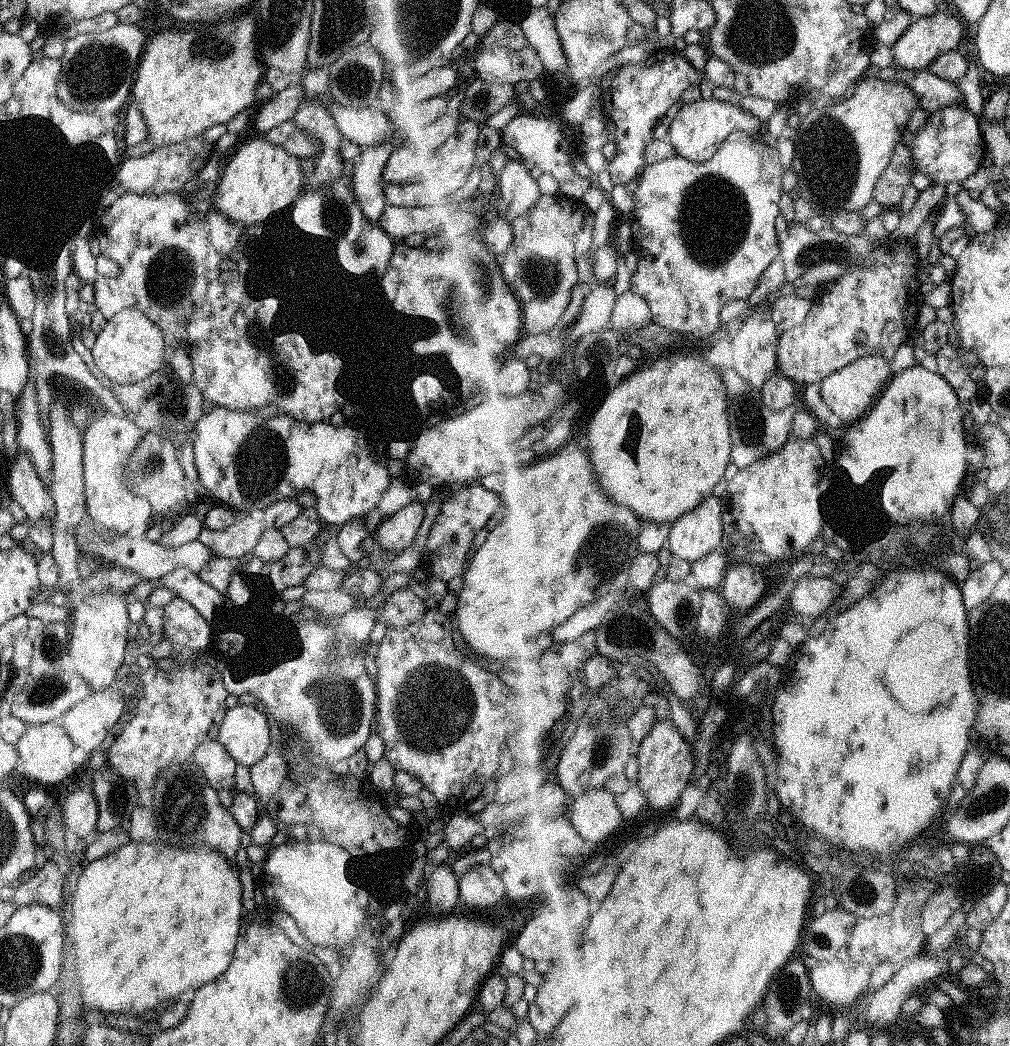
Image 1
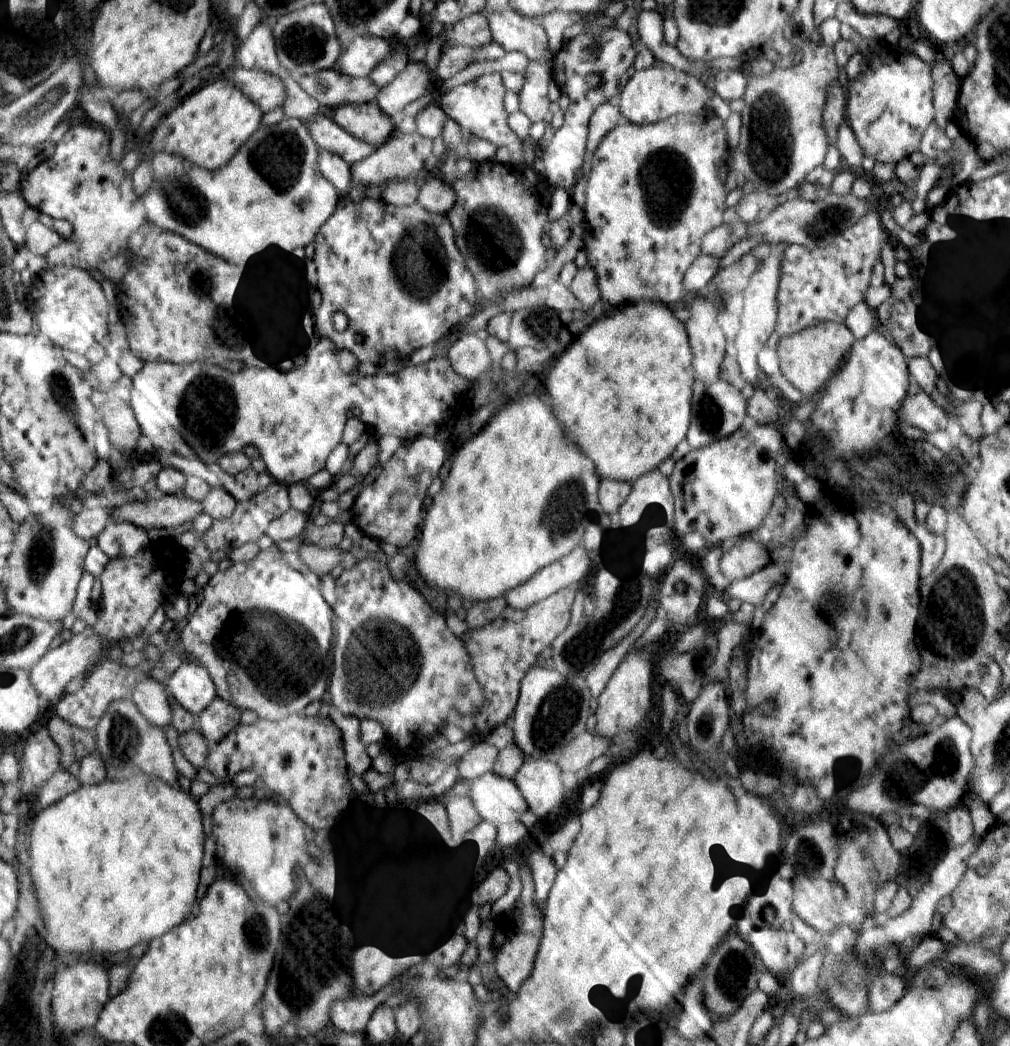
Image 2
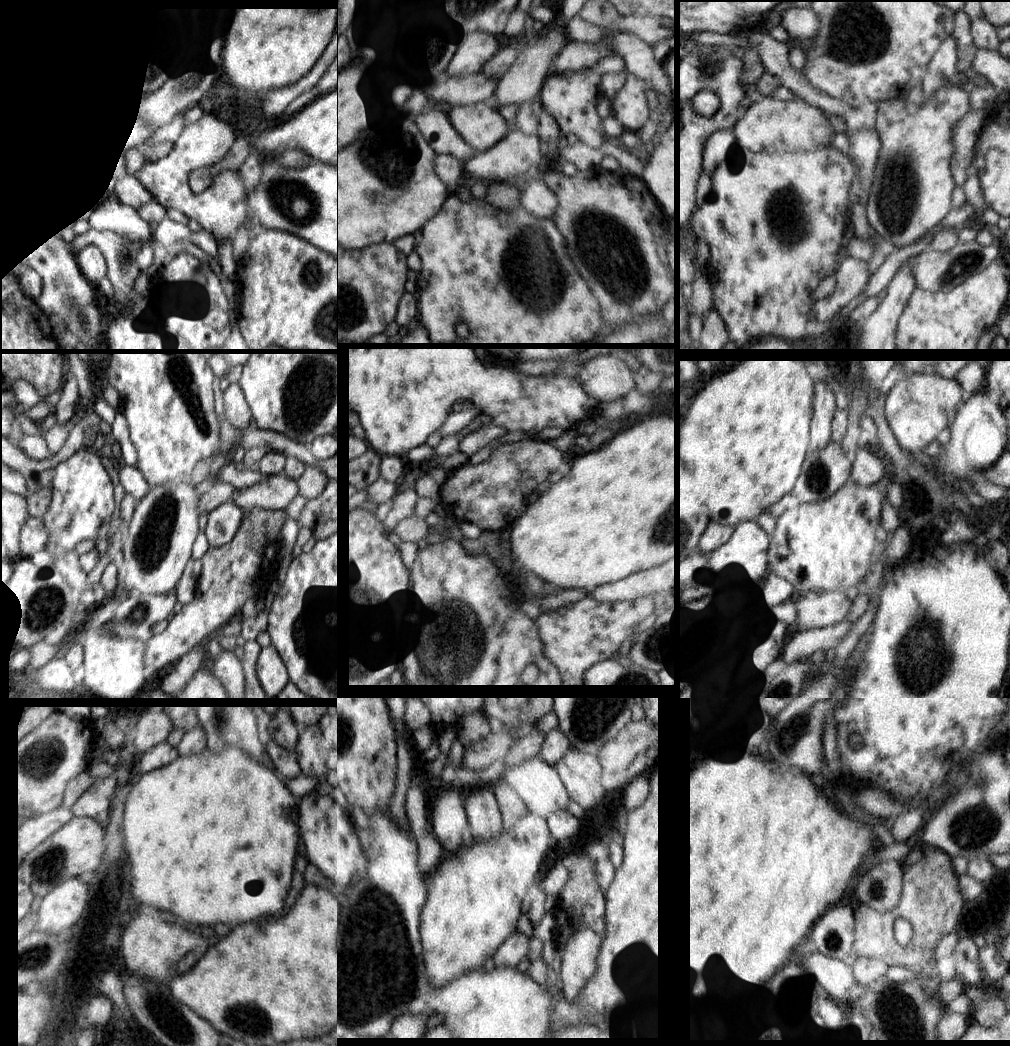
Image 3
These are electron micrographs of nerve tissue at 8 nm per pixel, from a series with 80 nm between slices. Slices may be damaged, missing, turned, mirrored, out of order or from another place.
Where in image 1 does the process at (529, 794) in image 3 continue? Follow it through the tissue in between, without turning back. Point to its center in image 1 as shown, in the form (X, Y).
(555, 837)

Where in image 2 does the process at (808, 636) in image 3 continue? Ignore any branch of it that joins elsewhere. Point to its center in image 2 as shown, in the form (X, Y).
(753, 589)

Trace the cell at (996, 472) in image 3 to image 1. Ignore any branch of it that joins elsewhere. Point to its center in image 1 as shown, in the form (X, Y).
(999, 445)

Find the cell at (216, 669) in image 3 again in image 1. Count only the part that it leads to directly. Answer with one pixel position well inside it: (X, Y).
(219, 768)

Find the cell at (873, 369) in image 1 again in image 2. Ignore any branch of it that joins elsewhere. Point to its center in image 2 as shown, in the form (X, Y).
(808, 360)

